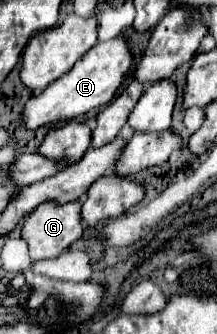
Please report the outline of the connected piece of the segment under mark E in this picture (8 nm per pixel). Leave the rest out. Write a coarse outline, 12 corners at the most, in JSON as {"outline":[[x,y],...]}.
{"outline":[[99,41],[21,111],[37,131],[113,99],[133,55]]}

